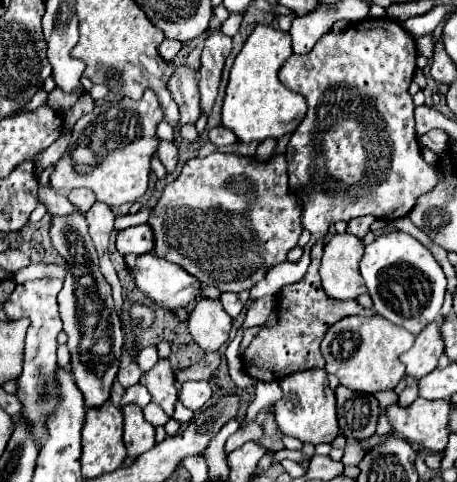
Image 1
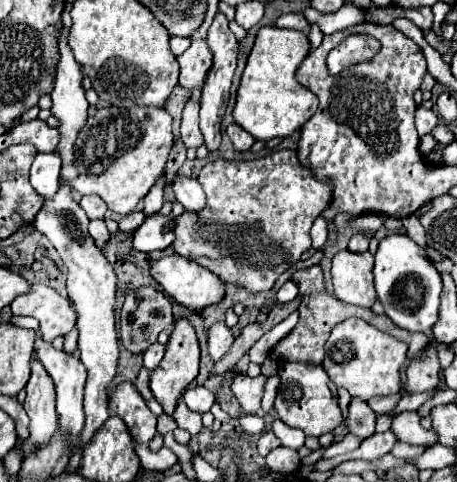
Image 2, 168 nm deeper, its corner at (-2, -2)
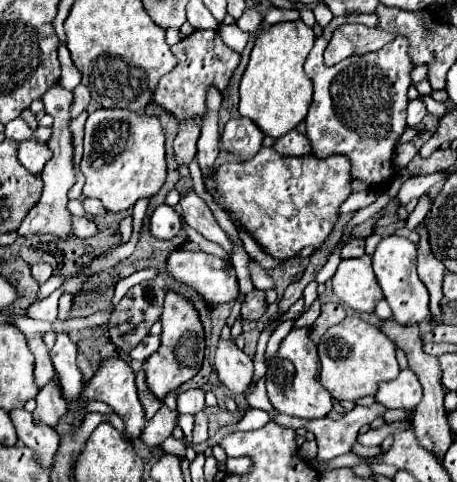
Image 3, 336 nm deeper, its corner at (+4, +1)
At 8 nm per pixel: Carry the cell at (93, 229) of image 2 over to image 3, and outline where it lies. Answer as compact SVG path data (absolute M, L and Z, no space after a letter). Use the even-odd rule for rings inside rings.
M72 217L72 227L74 227L76 237L94 237L98 233L96 223L84 217Z

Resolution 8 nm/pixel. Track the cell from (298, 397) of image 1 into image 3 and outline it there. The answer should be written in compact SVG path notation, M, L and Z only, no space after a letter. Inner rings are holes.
M292 329L280 343L280 349L268 363L266 371L268 399L276 413L312 421L312 419L322 419L332 411L332 395L328 389L322 387L318 379L320 373L318 367L320 367L318 353L316 345L310 341L310 329Z

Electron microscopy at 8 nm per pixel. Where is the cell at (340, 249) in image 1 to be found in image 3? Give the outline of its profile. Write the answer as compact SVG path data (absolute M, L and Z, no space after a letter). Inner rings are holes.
M370 255L342 259L332 277L332 285L338 299L356 311L372 313L376 303L382 299L382 291L372 271Z

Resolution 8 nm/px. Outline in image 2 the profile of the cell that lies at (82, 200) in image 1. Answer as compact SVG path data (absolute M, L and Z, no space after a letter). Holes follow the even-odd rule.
M94 194L92 196L82 196L80 206L84 208L84 212L90 220L104 218L104 214L106 214L106 202L100 196L94 196Z

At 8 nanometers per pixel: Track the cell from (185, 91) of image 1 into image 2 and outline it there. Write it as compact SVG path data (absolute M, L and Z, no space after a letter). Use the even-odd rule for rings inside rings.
M188 102L182 112L180 140L186 148L202 146L202 132L198 128L198 102Z

